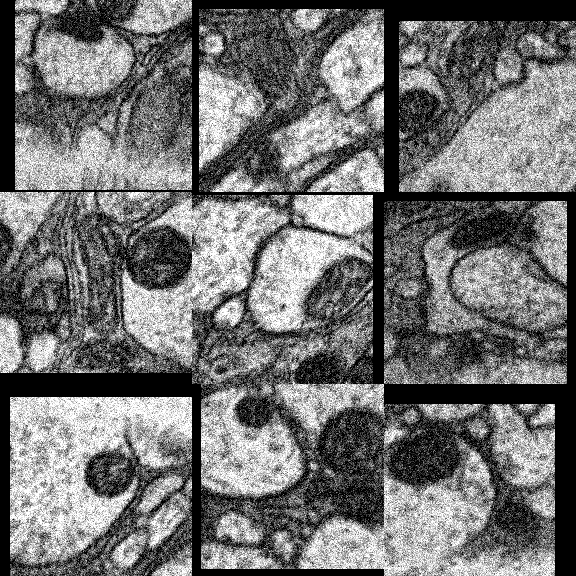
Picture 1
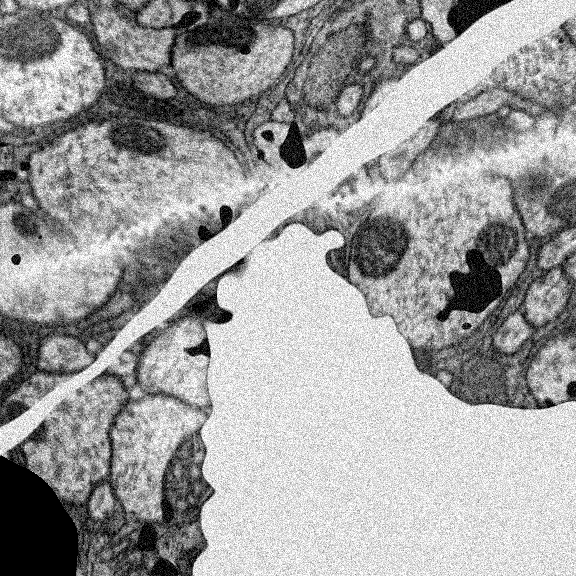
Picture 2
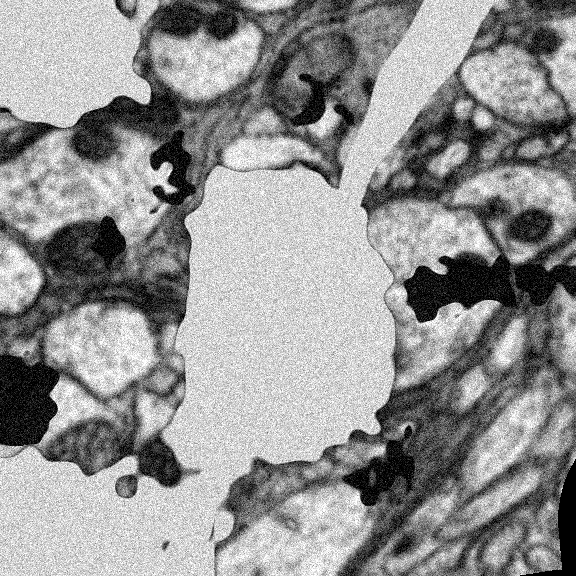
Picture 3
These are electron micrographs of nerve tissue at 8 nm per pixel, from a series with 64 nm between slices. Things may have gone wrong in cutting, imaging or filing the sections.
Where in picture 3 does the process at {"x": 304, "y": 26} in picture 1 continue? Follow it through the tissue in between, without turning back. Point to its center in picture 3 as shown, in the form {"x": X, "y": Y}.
{"x": 470, "y": 388}

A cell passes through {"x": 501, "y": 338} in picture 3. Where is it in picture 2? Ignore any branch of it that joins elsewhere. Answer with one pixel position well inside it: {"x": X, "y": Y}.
{"x": 547, "y": 298}

